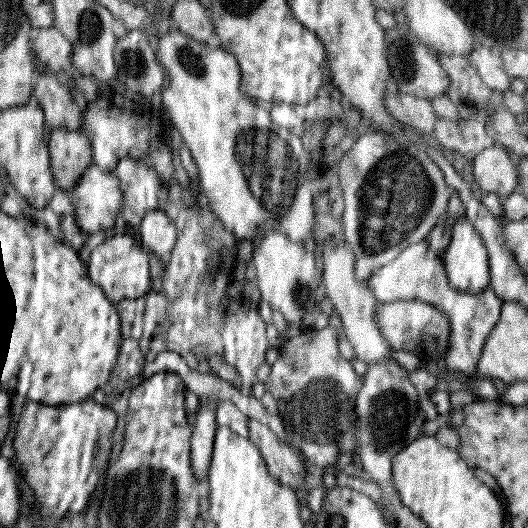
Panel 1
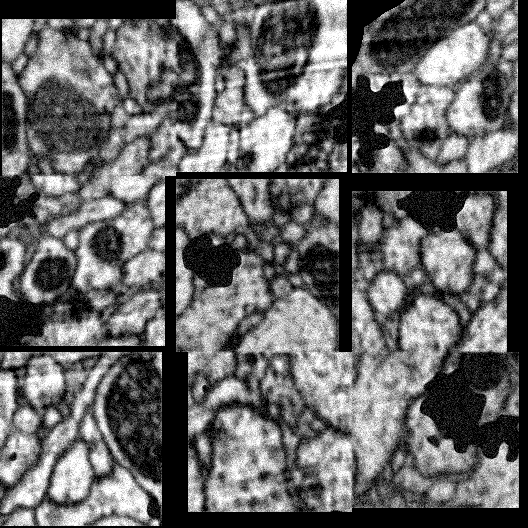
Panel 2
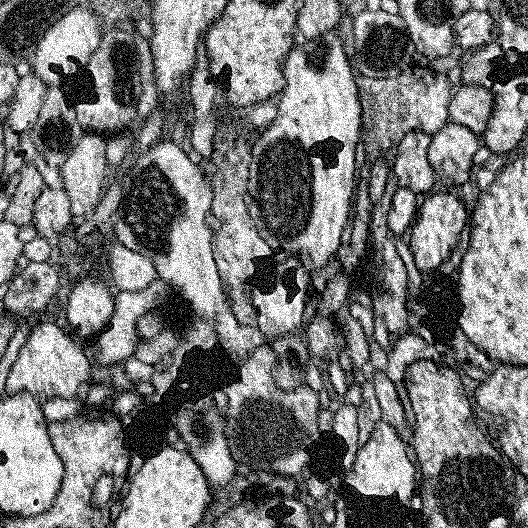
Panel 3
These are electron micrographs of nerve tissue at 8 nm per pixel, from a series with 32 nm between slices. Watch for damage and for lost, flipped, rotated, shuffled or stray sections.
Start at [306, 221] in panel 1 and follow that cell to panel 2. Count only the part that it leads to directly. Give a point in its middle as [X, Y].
[302, 38]

